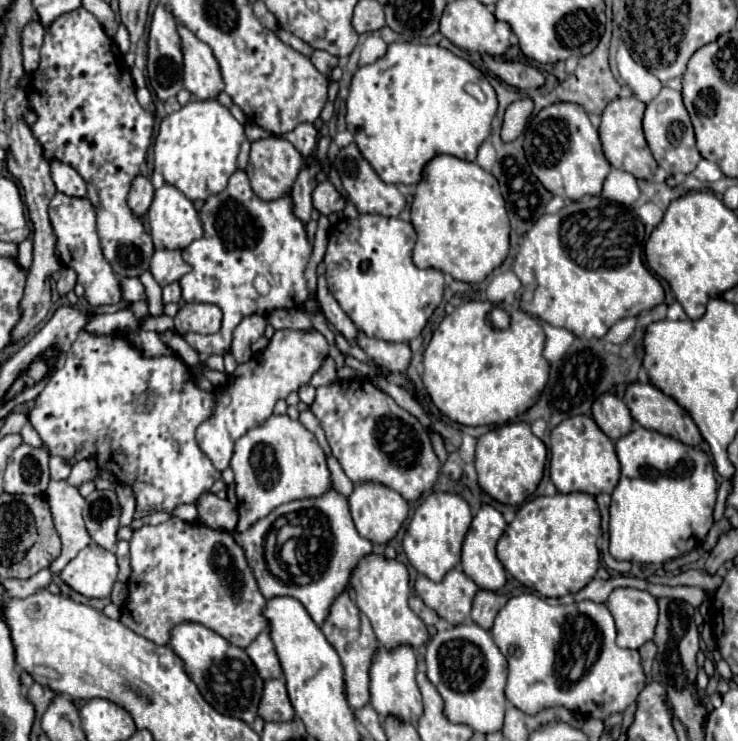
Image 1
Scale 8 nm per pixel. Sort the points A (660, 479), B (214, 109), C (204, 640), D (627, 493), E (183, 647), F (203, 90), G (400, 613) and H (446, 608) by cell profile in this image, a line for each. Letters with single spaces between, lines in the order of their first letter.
A D
B
C E
F
G
H

